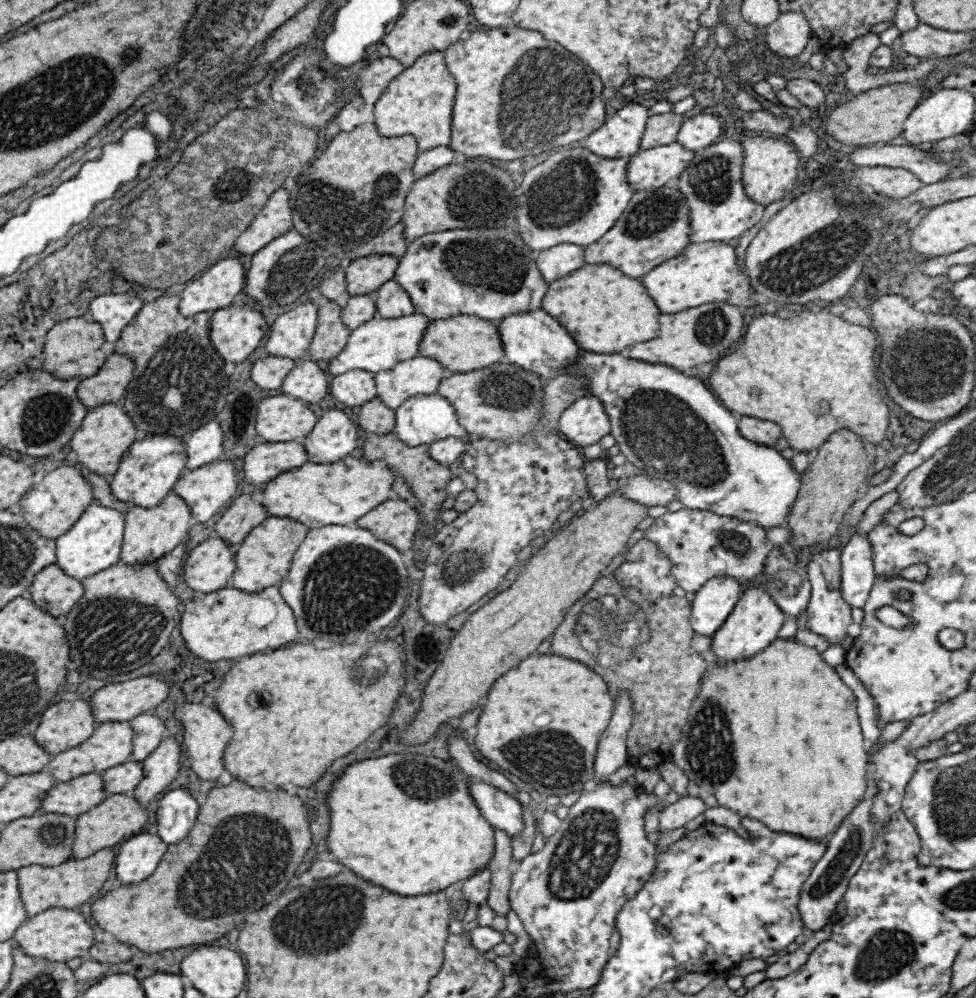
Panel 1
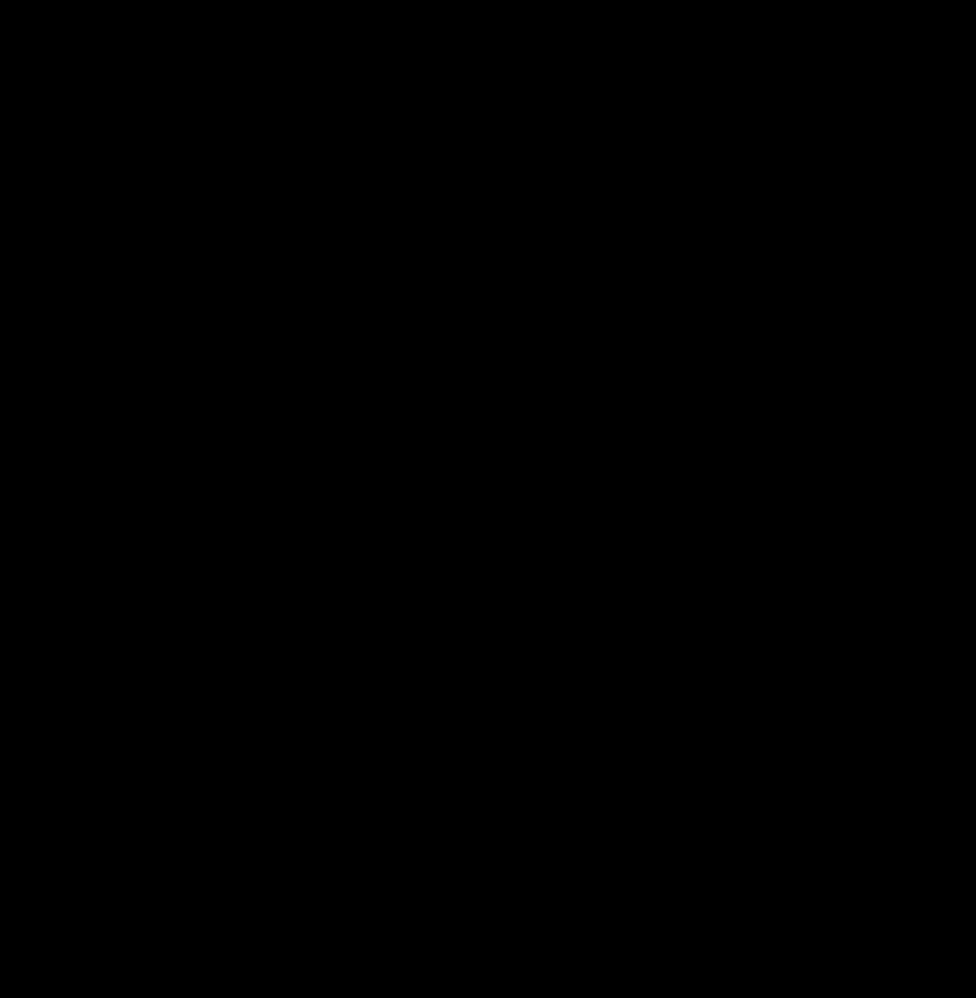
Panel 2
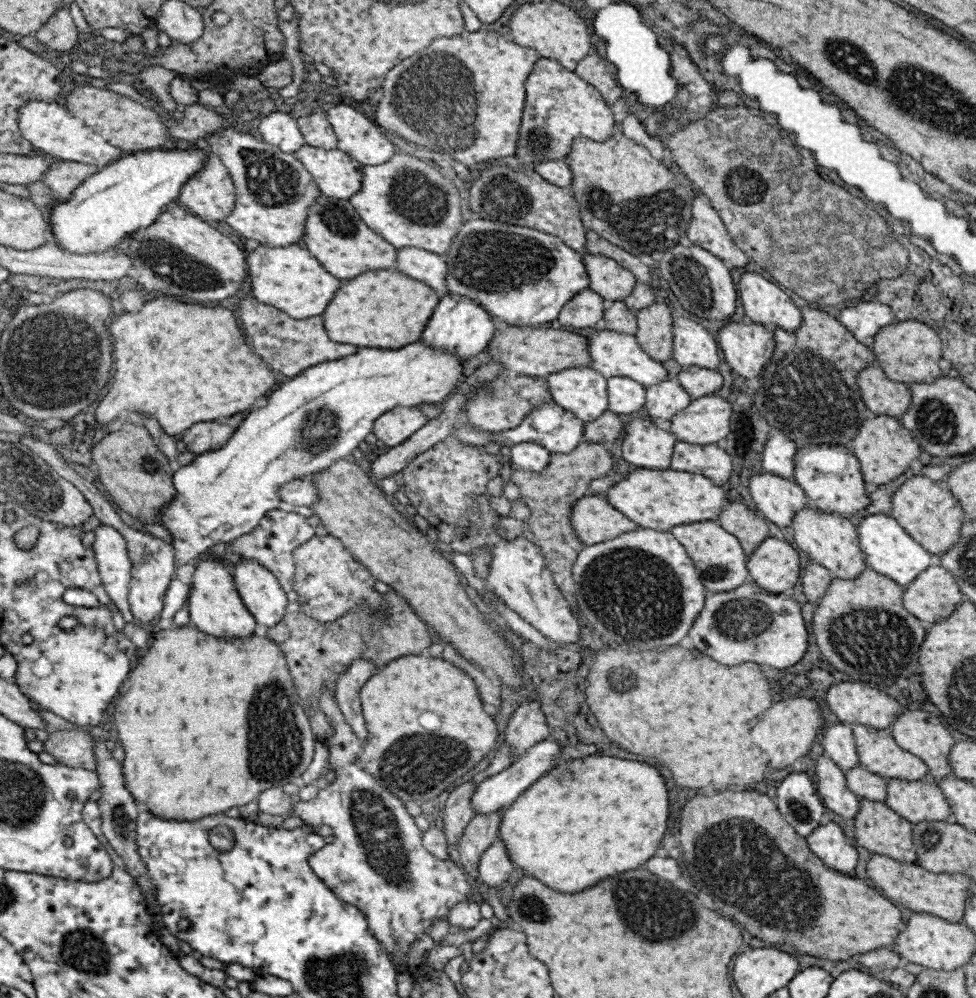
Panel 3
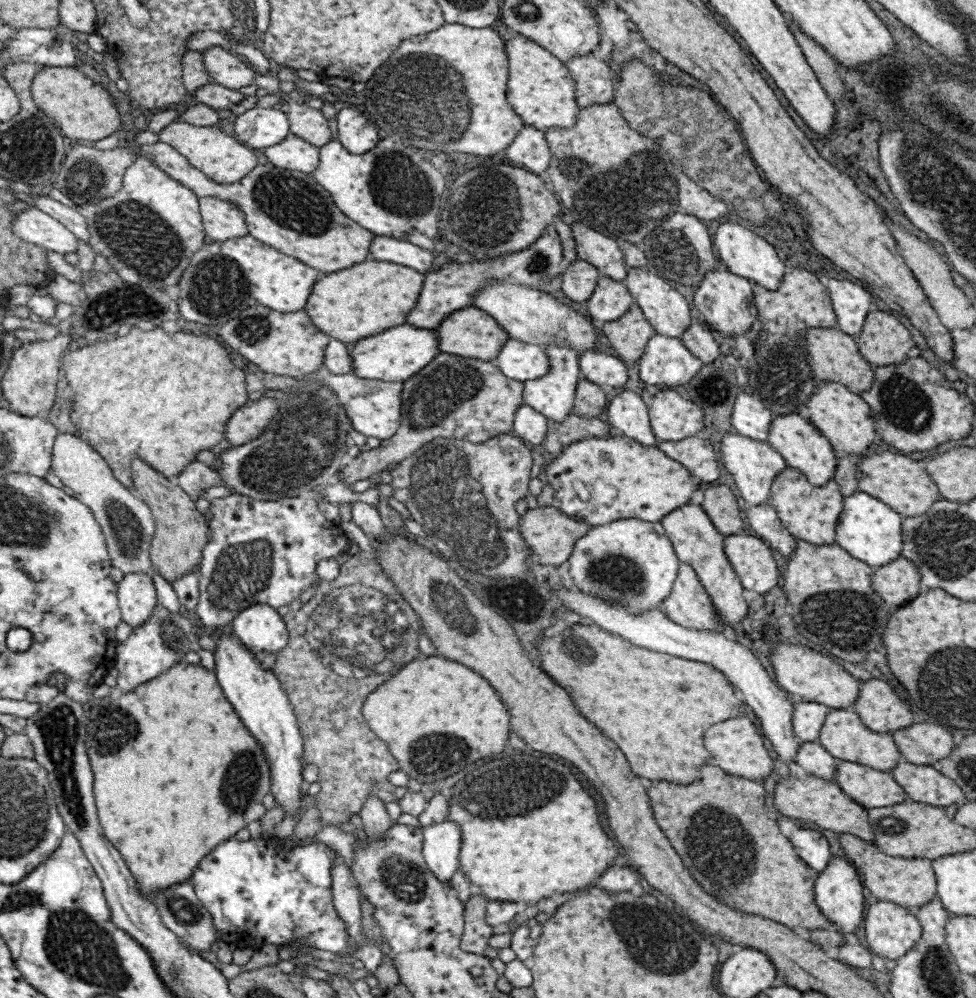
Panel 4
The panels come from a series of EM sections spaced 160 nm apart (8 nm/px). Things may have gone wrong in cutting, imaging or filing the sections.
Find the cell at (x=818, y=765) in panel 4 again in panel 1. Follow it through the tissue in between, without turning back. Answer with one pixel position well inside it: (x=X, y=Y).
(x=123, y=780)

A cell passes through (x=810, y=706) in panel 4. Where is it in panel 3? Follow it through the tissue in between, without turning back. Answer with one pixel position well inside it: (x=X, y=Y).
(x=838, y=744)

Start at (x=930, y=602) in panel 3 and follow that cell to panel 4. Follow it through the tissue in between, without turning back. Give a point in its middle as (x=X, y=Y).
(x=897, y=582)

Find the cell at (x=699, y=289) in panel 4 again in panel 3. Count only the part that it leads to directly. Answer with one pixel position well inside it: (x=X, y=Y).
(x=747, y=348)

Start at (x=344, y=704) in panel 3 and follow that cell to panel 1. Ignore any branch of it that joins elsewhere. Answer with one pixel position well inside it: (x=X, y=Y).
(x=610, y=754)

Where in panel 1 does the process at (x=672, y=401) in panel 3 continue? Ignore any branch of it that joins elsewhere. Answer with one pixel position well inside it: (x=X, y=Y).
(x=307, y=382)

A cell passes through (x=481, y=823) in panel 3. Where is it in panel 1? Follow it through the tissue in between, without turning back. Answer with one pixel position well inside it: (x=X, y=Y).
(x=501, y=865)

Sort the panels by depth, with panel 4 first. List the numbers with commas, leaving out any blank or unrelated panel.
4, 1, 3

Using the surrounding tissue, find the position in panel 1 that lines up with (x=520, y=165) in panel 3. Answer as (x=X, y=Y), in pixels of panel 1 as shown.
(x=455, y=165)

